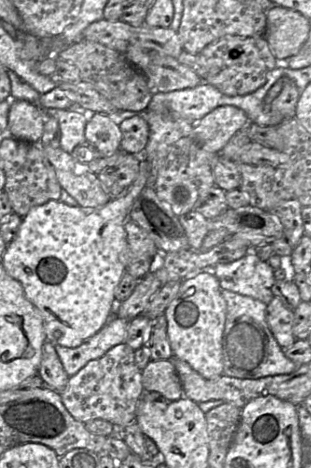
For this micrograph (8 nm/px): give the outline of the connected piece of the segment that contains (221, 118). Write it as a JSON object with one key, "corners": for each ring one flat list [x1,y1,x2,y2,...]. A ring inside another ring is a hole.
{"corners":[[233,105,219,106,194,122,189,136,206,151,218,154,247,121,248,117,242,109]]}

